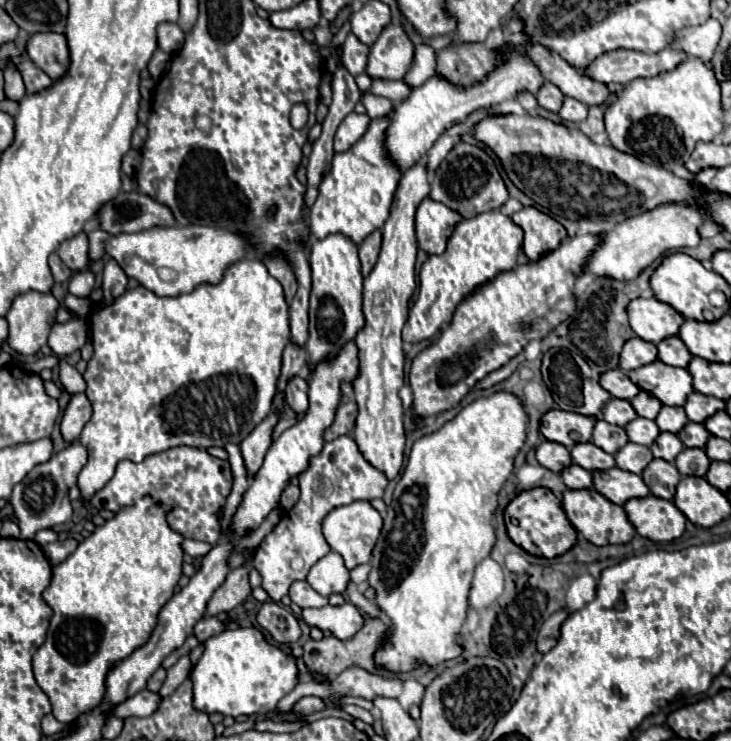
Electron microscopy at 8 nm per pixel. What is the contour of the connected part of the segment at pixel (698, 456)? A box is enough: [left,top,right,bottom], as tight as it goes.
[674,448,710,476]

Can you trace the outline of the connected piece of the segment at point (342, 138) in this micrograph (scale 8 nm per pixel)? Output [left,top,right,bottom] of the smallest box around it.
[334,112,370,152]

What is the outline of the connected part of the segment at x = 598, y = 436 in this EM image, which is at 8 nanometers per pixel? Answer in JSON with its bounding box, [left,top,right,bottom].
[592,418,628,454]

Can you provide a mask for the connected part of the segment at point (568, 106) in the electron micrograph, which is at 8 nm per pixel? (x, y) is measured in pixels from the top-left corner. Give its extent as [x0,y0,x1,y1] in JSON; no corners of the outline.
[560,98,588,122]

